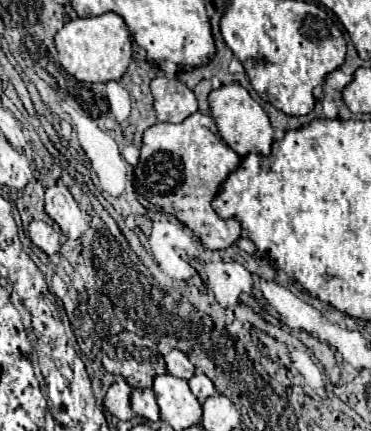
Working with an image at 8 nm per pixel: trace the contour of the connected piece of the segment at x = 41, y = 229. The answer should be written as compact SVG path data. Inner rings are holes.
M33 219L29 223L29 229L27 229L27 235L29 239L41 249L45 251L47 255L53 255L59 251L59 233L47 225L45 221L39 221L39 219Z

